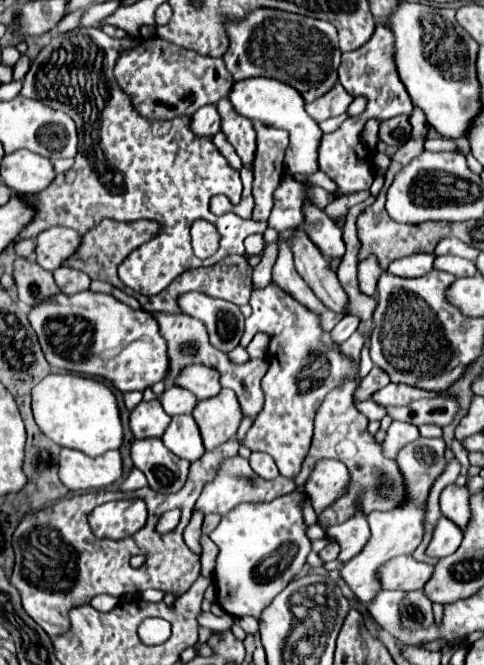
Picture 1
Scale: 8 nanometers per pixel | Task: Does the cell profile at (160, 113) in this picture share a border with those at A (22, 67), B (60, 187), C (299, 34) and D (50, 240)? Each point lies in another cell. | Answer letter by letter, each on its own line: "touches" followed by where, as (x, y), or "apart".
A: apart
B: touches (128, 95)
C: touches (227, 69)
D: apart

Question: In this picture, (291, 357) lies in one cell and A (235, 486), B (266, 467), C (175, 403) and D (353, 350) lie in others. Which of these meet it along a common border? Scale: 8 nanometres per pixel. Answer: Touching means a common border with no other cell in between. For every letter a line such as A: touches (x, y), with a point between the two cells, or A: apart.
A: touches (286, 477)
B: touches (272, 459)
C: apart
D: touches (345, 357)

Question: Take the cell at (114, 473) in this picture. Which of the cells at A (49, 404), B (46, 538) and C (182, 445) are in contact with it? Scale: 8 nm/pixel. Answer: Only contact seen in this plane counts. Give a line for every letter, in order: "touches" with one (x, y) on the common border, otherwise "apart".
A: touches (86, 454)
B: touches (89, 490)
C: apart

